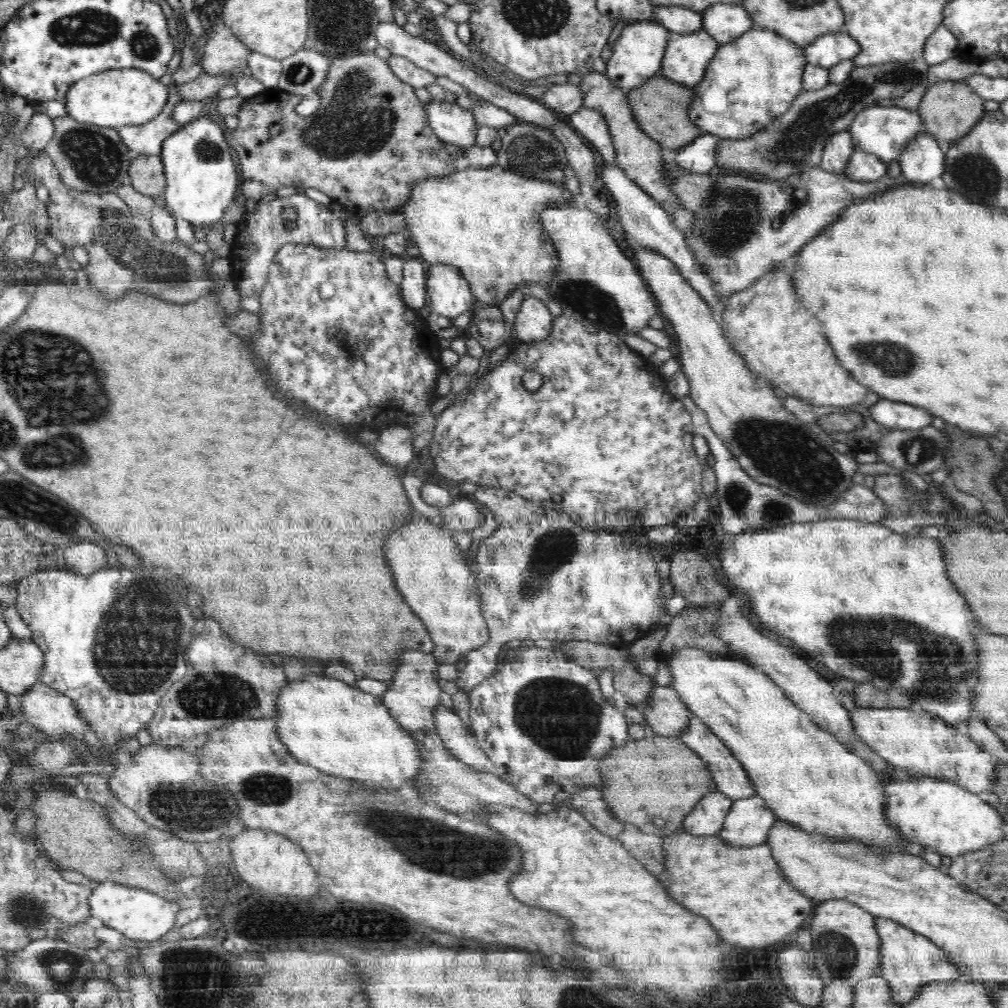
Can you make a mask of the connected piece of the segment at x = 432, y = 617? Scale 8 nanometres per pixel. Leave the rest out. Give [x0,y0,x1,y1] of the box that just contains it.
[386,515,489,665]

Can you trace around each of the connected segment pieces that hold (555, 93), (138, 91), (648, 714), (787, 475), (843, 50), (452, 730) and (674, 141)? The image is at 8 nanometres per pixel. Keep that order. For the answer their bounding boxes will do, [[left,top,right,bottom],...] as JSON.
[[538,84,584,115],[65,68,168,127],[640,686,694,736],[634,249,858,508],[802,30,861,69],[434,707,495,772],[629,74,702,153]]

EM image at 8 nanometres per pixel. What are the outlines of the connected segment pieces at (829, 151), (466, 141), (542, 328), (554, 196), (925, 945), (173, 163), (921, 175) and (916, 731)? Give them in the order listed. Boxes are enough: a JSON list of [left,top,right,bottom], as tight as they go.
[[819,131,856,174],[425,98,478,153],[513,296,553,343],[400,164,568,306],[876,917,960,1005],[160,114,238,226],[898,132,945,182],[850,706,995,794]]

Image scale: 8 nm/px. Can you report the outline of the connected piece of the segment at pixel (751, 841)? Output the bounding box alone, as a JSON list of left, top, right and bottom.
[718,794,777,846]

